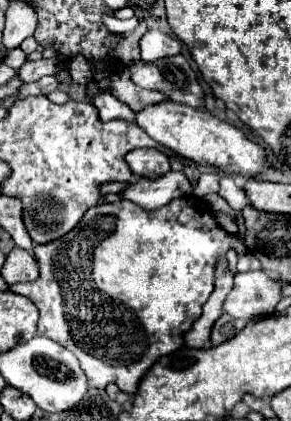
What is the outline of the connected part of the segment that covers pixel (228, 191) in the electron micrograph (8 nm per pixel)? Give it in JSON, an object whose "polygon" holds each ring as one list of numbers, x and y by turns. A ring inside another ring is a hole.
{"polygon":[[223,177,223,179,221,179,219,195,221,195,221,197,229,203,229,207,235,209,235,211,241,211,241,209,247,205,247,197,243,195,243,189,241,189,231,177]]}

